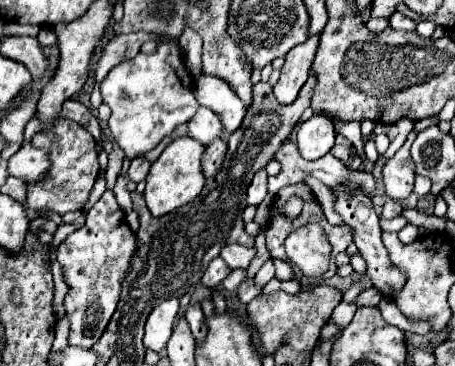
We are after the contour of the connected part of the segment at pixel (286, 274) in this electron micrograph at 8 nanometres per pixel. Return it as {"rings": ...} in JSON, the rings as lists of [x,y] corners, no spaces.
{"rings":[[[273,260],[273,264],[275,264],[275,278],[277,280],[291,280],[293,278],[293,270],[291,270],[291,266],[287,264],[287,262],[283,262],[283,260]]]}

